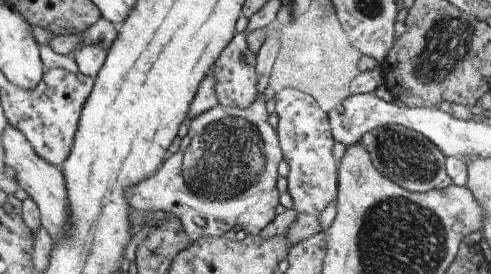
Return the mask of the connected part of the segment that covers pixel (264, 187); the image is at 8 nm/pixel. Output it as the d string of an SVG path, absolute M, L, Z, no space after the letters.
M267 38L267 42L262 44L257 53L257 76L259 76L257 90L259 90L259 94L251 107L240 109L217 104L187 122L188 133L181 139L178 152L171 154L169 160L165 160L165 164L161 165L155 175L150 176L129 191L128 201L135 210L141 210L143 213L161 211L179 217L185 232L193 241L204 236L224 237L235 226L241 226L248 236L257 236L269 222L273 222L273 218L277 214L275 210L279 204L279 192L275 188L275 182L279 178L277 166L283 160L284 154L281 154L281 150L279 150L277 132L275 132L275 128L271 128L271 124L267 120L267 108L261 100L265 100L263 91L267 88L277 50L279 50L279 44L273 42L273 38Z

